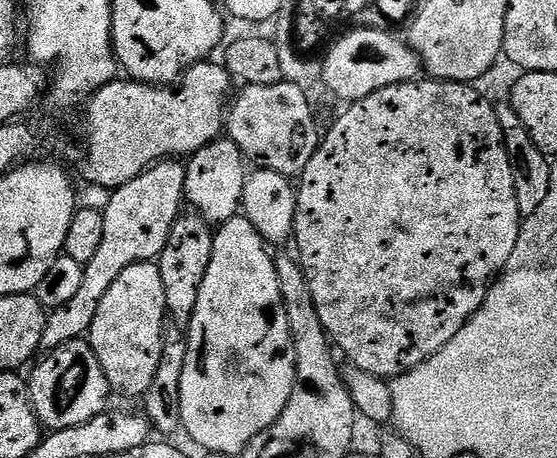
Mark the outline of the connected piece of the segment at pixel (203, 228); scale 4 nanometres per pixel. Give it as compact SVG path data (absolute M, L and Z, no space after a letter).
M183 212L179 214L176 224L172 224L172 236L168 236L168 244L164 244L164 252L156 260L160 268L160 280L164 283L167 315L173 321L175 318L179 327L189 327L196 312L196 300L200 300L200 284L204 284L208 260L212 260L213 243L214 230L211 223L197 212Z

